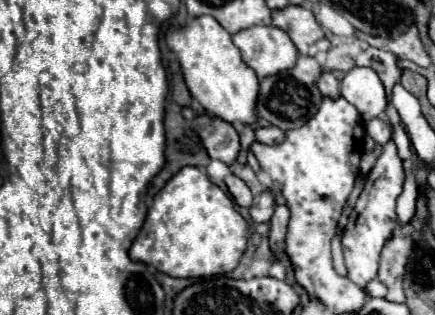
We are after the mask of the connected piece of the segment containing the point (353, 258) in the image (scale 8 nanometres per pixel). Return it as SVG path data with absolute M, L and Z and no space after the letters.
M388 141L384 145L384 153L378 157L376 165L366 177L366 187L358 197L356 207L352 209L348 217L348 225L342 235L342 249L344 249L344 261L348 269L348 277L364 289L368 281L376 279L378 273L378 261L380 261L380 251L390 239L394 227L396 227L396 197L402 193L402 183L404 183L404 169L402 161L396 153L394 141Z

